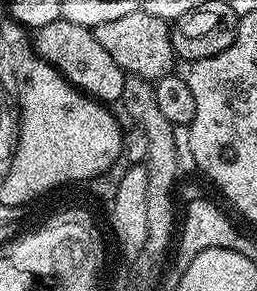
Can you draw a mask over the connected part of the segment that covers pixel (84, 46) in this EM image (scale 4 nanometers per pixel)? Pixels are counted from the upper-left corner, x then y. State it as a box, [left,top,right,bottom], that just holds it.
[32,18,127,105]

